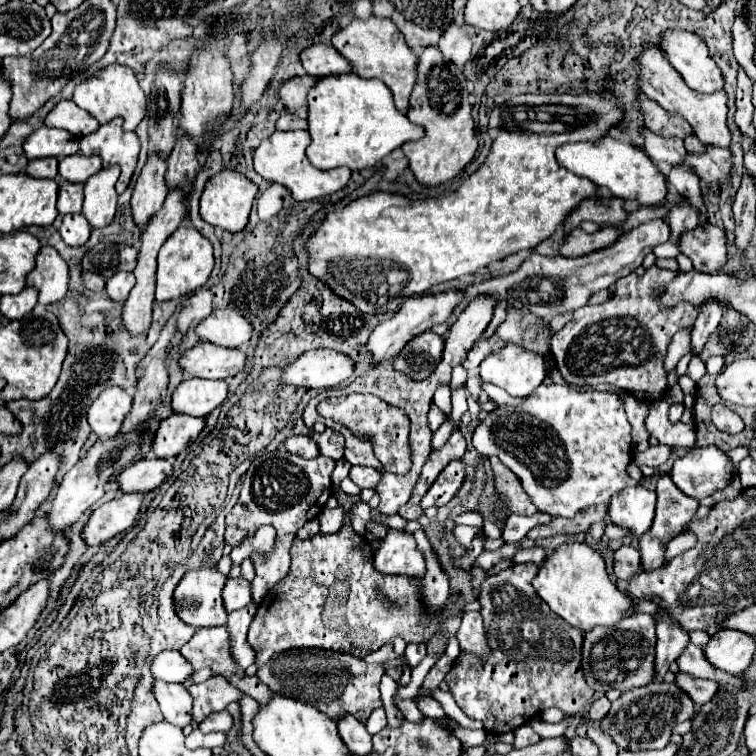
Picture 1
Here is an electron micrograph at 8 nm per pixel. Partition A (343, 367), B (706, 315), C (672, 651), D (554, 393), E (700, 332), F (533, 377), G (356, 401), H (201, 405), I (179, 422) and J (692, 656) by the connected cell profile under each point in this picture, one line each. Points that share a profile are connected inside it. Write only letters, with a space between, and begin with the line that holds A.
A
B E
C
D
F
G
H
I
J

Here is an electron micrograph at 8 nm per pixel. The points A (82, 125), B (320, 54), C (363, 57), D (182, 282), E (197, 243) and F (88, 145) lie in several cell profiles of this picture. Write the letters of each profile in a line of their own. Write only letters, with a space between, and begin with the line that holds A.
A
B
C
D E
F

